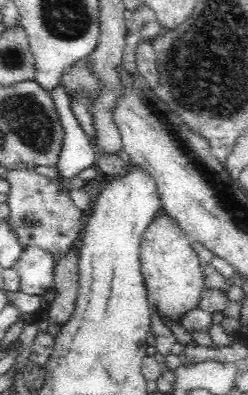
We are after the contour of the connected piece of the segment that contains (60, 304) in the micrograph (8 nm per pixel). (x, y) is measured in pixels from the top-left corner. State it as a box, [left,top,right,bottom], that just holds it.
[49,250,79,325]

